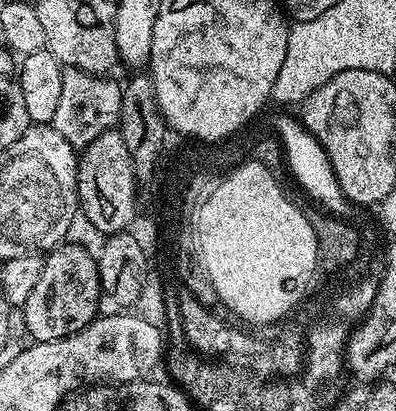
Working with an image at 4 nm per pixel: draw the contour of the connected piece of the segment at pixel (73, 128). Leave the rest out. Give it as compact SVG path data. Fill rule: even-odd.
M74 67L63 70L63 90L59 96L59 105L55 108L52 126L73 146L84 149L105 131L112 131L121 118L122 84L112 83L112 78L83 73Z

